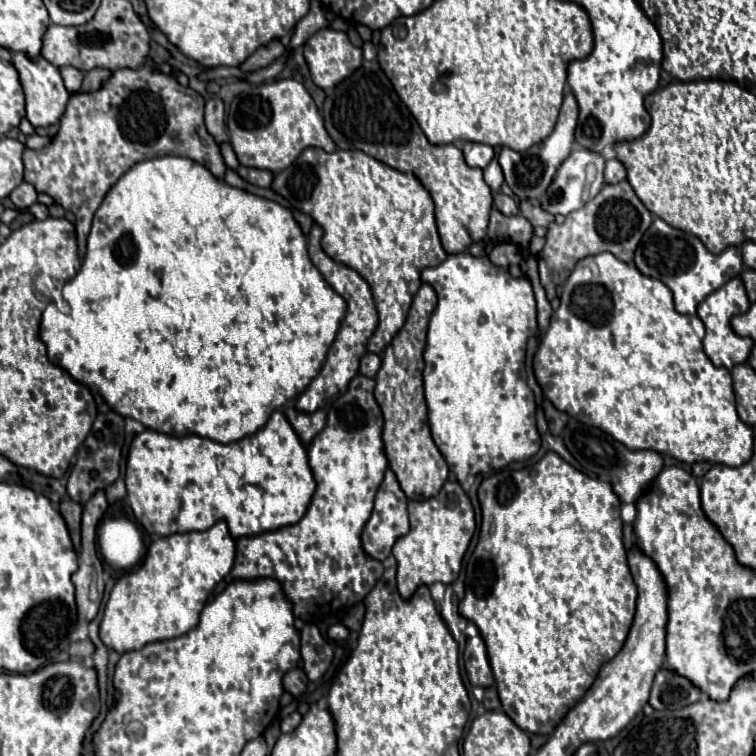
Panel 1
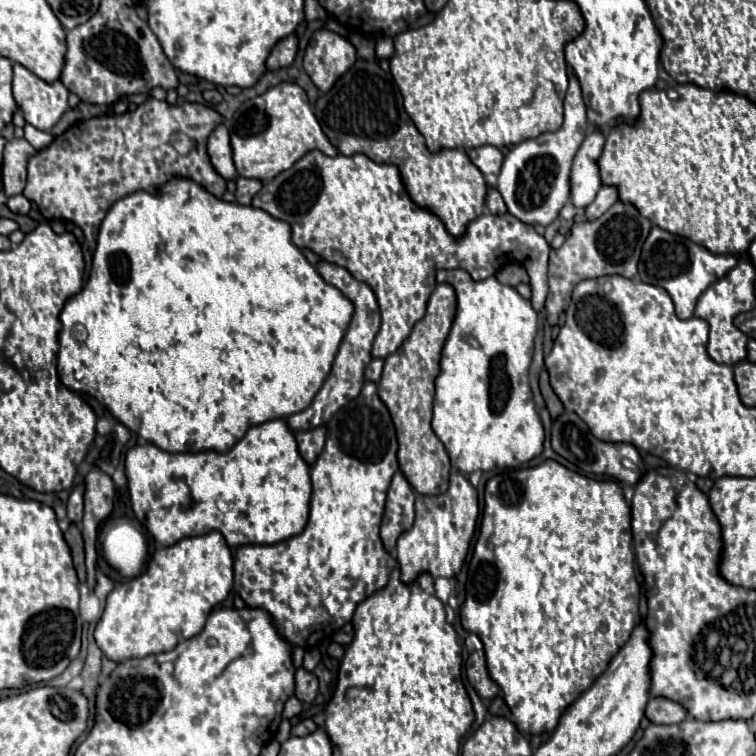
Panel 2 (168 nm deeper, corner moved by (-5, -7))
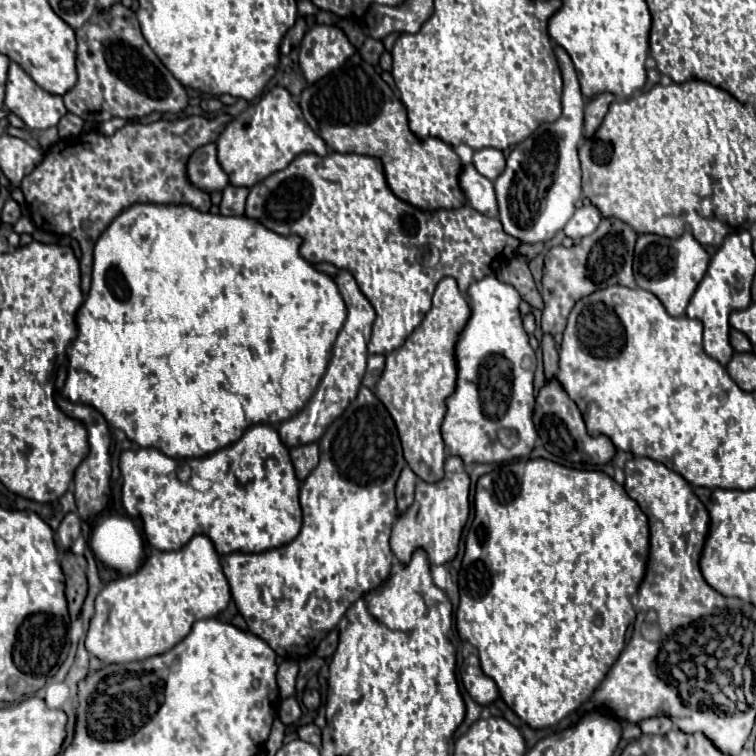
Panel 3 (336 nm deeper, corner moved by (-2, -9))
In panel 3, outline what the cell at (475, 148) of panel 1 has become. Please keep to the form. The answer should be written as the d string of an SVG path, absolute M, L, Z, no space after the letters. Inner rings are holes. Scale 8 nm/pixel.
M482 148L482 150L476 150L474 152L474 158L472 158L472 164L474 168L486 176L488 180L496 180L496 176L504 170L506 166L506 158L500 150L496 148Z

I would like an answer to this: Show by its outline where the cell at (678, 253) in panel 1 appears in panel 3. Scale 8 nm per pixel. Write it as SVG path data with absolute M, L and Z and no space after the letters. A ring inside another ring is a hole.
M640 234L634 250L634 278L636 284L664 304L670 316L682 316L686 306L698 288L698 282L706 274L706 266L710 266L710 254L692 234L684 234L682 238L664 238L656 234Z

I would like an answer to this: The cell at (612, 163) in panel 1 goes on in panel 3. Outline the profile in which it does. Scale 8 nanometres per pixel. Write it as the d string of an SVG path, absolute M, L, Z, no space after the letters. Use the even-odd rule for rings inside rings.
M588 204L588 206L582 206L574 212L574 216L568 220L568 224L564 226L564 234L572 240L580 240L588 234L592 234L598 224L600 224L602 216L598 212L598 208L594 204Z

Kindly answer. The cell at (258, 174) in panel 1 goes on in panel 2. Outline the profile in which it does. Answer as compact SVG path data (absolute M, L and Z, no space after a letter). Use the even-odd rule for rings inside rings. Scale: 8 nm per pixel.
M237 178L237 192L235 192L235 202L249 206L251 198L261 190L261 182L259 180L251 180L251 178Z

